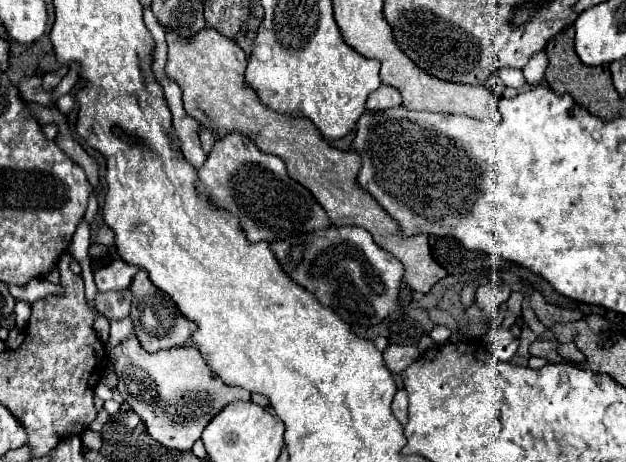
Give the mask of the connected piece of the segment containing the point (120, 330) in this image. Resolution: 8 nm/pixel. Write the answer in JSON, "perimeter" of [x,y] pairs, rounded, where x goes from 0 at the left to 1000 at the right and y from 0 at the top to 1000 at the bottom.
{"perimeter":[[[208,688],[176,697],[176,732],[173,732],[173,749],[176,749],[176,753],[192,749],[195,740],[201,740],[201,736],[211,732],[211,727],[214,727],[214,723],[211,723],[211,697],[208,697]]]}

